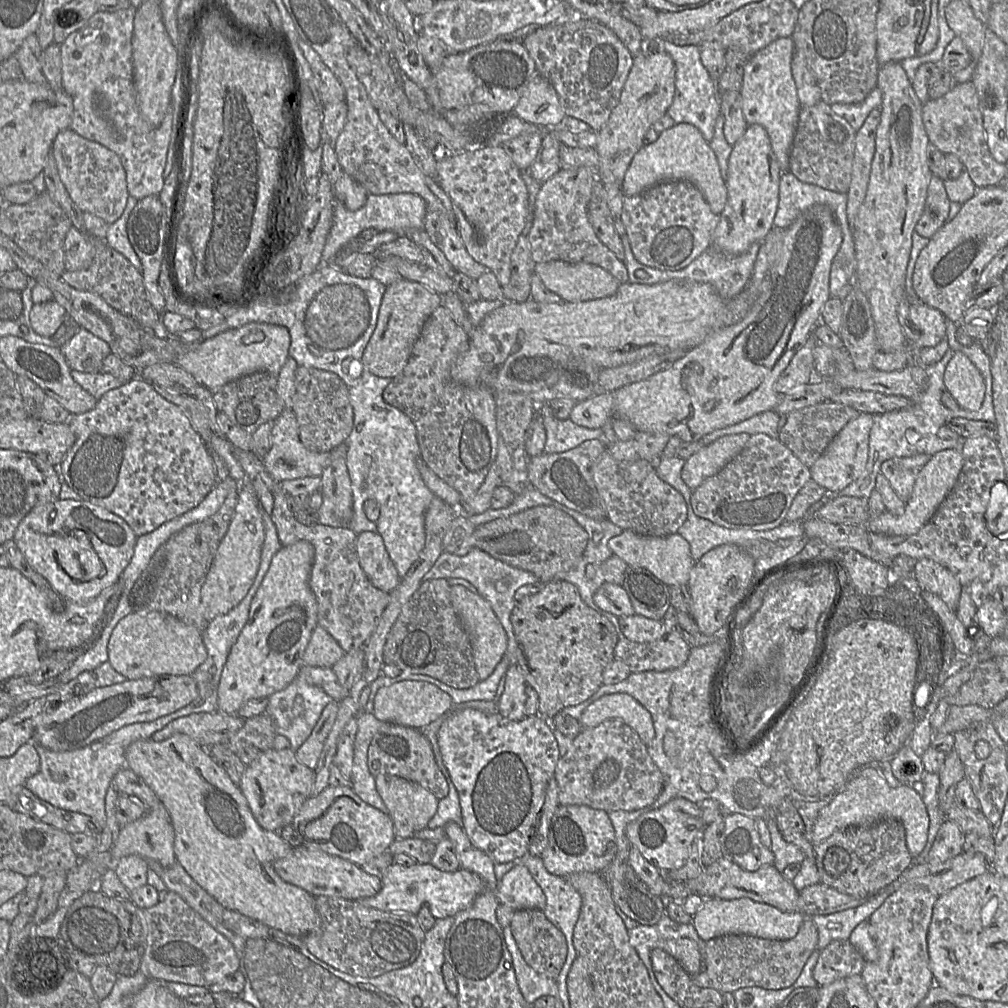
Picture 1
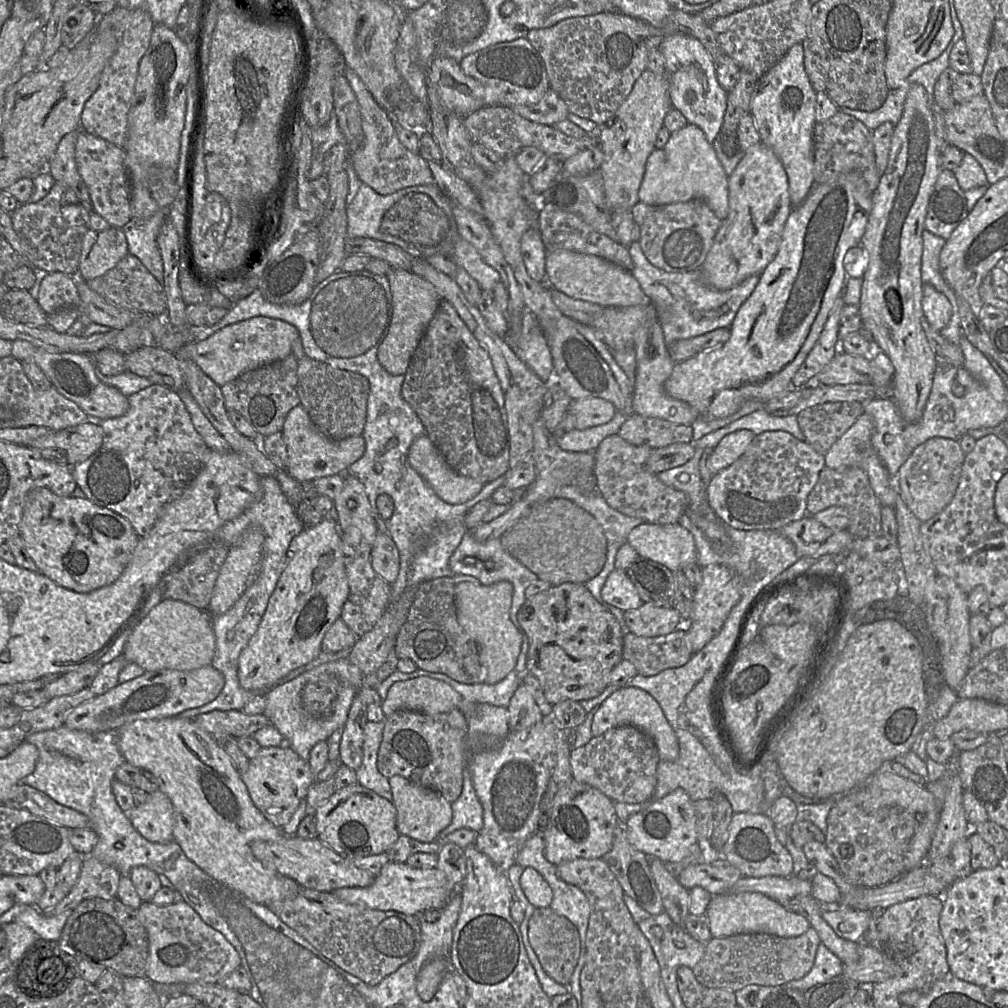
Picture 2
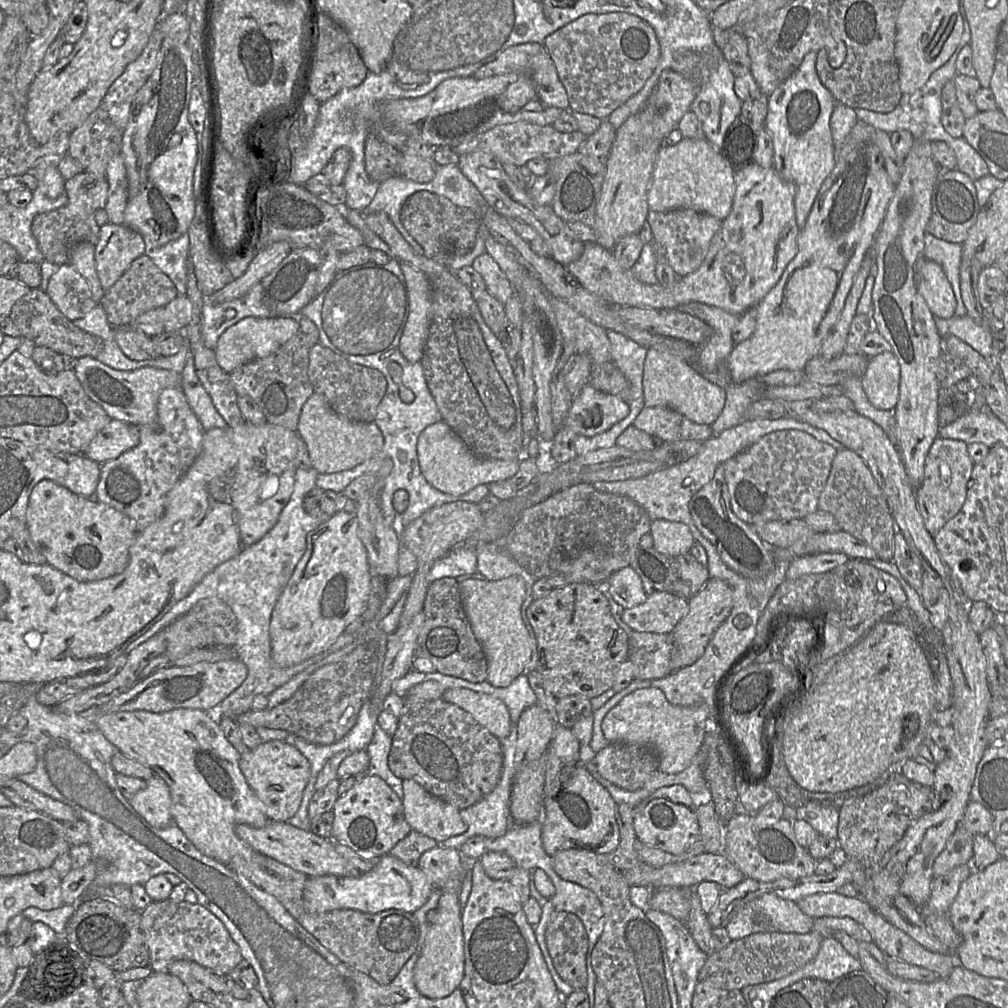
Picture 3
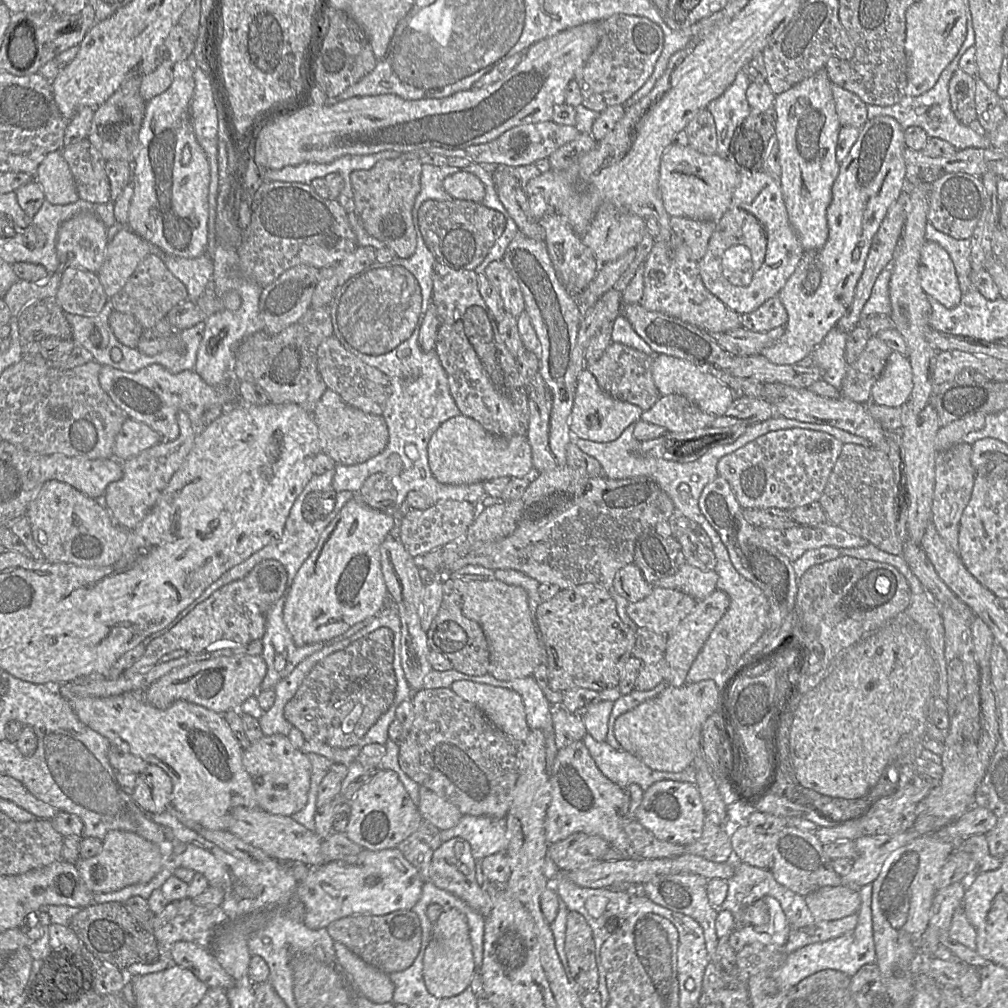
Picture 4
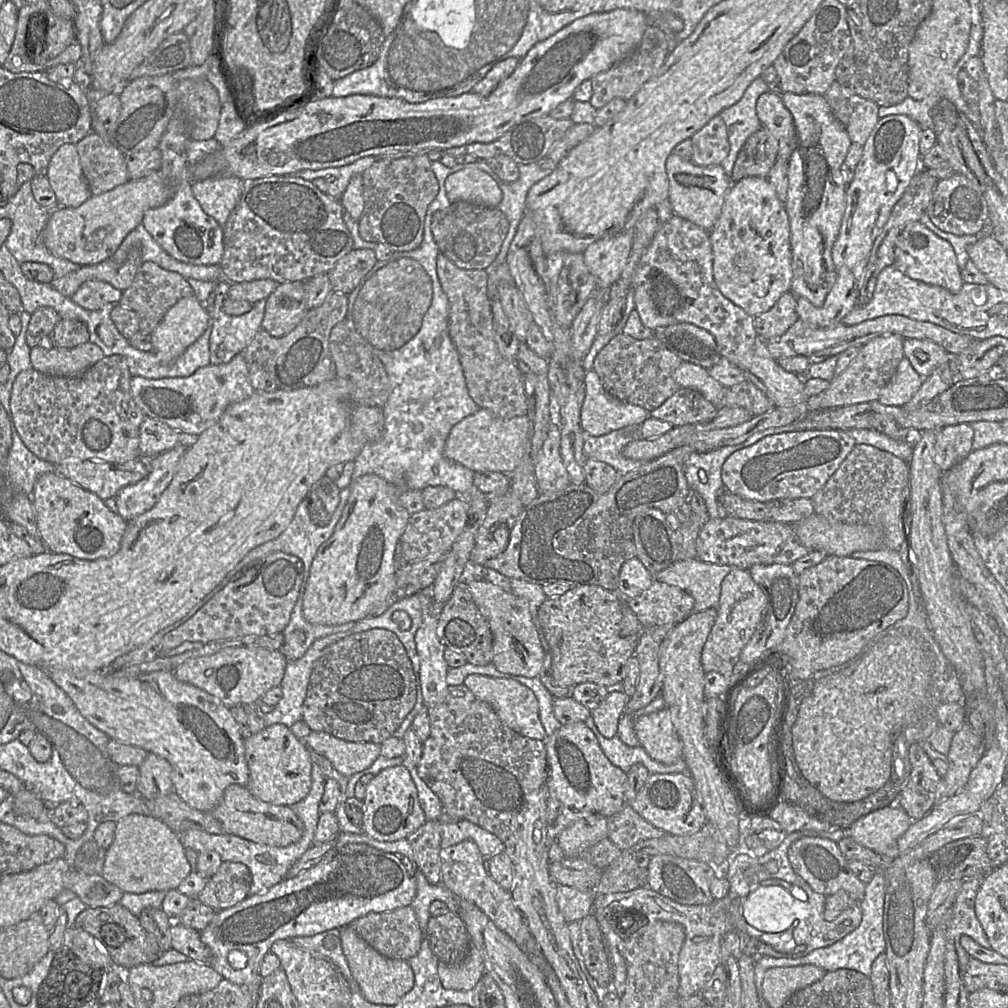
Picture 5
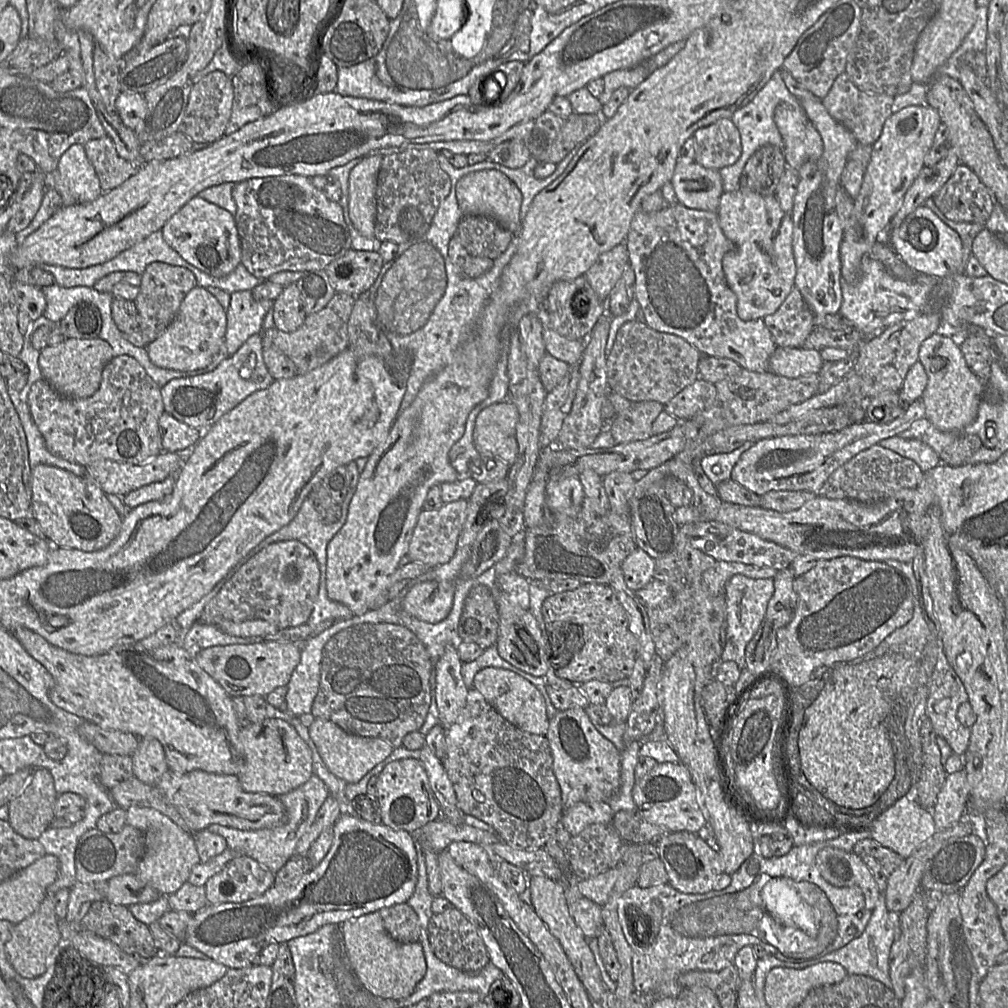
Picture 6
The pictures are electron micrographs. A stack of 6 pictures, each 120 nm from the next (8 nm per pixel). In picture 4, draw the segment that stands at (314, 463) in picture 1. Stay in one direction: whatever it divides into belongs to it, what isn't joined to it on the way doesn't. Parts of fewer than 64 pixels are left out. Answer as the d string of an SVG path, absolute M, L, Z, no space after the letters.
M327 389L314 406L312 415L318 426L322 440L323 452L337 465L355 465L363 463L378 455L387 445L388 428L382 415L373 415L350 406L333 390Z

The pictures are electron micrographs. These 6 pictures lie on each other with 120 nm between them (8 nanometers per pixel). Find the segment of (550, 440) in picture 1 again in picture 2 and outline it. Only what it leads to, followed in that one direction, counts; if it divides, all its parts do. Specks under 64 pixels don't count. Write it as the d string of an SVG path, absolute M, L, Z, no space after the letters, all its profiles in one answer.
M617 412L607 423L584 430L572 429L557 437L558 446L566 451L595 451L608 436L617 434L628 416Z

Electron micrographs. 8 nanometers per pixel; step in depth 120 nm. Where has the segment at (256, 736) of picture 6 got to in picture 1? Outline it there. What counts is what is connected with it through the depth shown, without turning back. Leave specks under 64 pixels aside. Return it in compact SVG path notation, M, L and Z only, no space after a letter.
M274 748L262 752L247 766L241 777L239 788L261 828L279 832L290 825L306 800L312 796L315 771L300 763L290 748Z

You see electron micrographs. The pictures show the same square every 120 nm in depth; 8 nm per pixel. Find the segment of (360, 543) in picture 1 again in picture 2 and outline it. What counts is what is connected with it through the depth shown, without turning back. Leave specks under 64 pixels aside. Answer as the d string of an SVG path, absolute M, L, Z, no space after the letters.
M378 533L371 548L371 565L374 571L389 585L398 576L399 551L387 533Z

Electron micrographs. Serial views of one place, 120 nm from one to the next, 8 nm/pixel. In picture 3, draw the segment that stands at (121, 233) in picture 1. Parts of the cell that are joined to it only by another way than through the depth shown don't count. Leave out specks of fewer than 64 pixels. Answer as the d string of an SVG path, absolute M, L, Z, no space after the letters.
M187 234L165 245L145 241L145 254L175 284L178 294L185 295L188 279L189 238Z

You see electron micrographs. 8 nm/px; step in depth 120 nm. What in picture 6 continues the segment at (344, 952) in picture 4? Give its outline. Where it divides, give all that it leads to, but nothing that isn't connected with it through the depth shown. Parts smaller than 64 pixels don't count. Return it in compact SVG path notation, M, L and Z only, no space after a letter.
M378 911L351 918L341 925L346 960L360 985L381 999L409 996L426 972L426 960L419 941L399 943L385 930Z

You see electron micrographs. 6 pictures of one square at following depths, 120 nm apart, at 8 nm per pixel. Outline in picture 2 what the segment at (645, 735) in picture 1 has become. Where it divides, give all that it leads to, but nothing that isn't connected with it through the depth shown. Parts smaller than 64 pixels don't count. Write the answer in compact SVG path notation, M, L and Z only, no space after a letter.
M623 687L606 698L594 714L592 735L600 736L621 725L635 726L650 736L657 747L660 760L672 762L678 759L680 748L677 736L659 703L645 690L637 687Z

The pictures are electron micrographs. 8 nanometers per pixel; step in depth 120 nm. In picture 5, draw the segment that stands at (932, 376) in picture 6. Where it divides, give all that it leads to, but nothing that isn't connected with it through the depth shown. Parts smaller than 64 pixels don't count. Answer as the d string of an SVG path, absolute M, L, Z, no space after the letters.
M905 338L903 342L905 357L922 378L927 378L933 370L947 363L952 356L942 346L931 341Z

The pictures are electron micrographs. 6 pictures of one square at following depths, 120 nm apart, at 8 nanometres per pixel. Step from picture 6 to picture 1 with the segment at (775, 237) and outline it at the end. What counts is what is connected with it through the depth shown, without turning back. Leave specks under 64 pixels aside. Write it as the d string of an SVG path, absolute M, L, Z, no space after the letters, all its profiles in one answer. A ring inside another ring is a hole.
M758 124L748 125L744 135L732 146L726 179L727 202L712 236L712 247L727 255L740 255L753 244L762 243L774 228L773 221L779 203L779 184L782 172L773 154L769 136ZM541 262L536 264L534 274L539 276L547 289L569 302L611 296L621 284L605 269L588 263Z

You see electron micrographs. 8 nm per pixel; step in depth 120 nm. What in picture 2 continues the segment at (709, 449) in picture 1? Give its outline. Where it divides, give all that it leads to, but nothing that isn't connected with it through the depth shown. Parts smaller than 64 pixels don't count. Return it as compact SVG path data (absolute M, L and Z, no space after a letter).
M738 430L723 437L717 446L712 449L707 468L715 475L722 469L734 463L754 440L755 434L750 430Z

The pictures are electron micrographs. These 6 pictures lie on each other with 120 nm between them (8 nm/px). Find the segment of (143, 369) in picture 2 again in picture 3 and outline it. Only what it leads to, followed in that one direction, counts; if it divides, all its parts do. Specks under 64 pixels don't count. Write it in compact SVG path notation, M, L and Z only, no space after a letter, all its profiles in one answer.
M131 326L116 328L115 341L125 356L131 360L142 361L164 357L157 354L150 336Z

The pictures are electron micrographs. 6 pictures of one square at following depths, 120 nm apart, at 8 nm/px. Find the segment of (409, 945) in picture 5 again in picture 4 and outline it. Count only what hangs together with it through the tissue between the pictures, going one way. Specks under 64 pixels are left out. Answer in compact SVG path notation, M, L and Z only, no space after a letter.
M412 909L396 910L385 915L353 915L337 919L326 927L334 940L345 945L366 963L392 974L408 968L421 948L421 926Z

